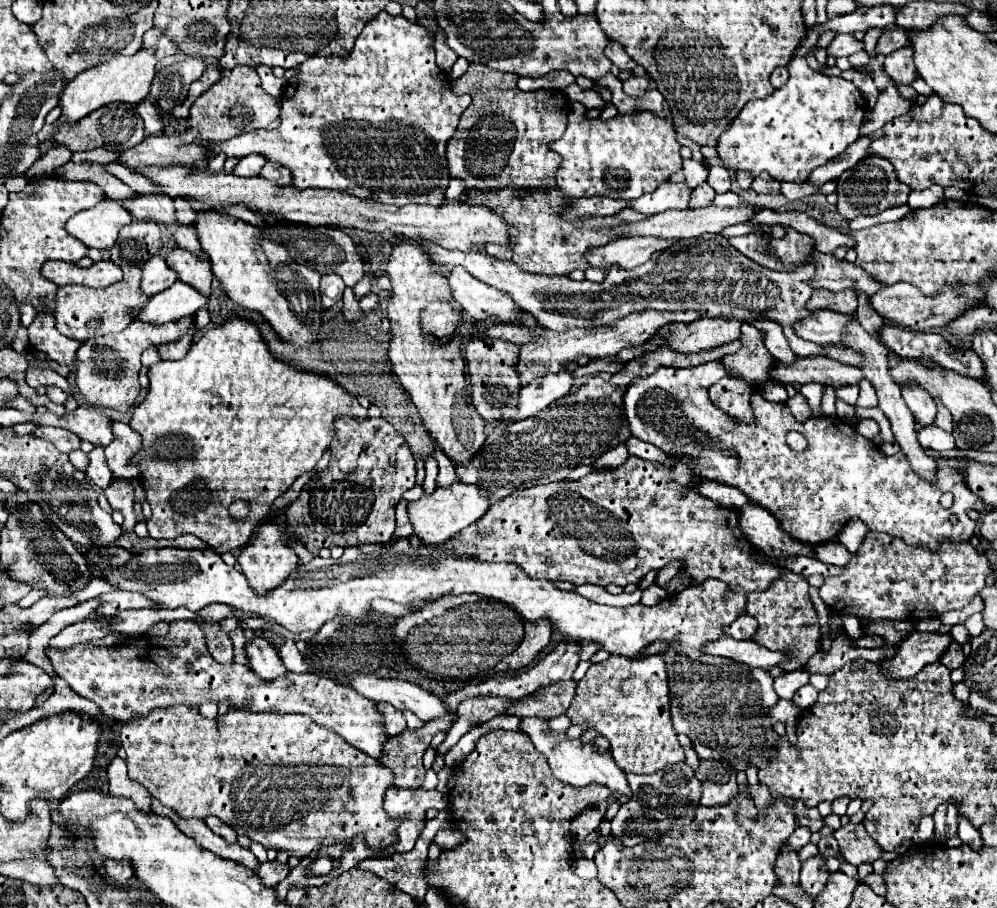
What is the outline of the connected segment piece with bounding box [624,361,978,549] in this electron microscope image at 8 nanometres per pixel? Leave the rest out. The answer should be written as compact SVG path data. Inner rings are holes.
M710 361L706 365L686 369L658 367L648 377L636 377L624 393L624 413L630 425L630 433L646 443L660 447L666 453L692 457L692 467L696 475L740 489L750 503L774 513L786 533L808 545L828 543L854 517L862 519L872 531L890 533L892 537L904 539L906 545L922 545L924 549L940 549L942 541L952 541L952 545L960 545L974 535L976 523L968 517L968 511L978 497L968 489L960 471L954 469L958 467L954 465L954 461L938 465L936 481L928 483L910 469L904 453L886 457L870 439L862 437L852 425L846 425L846 421L842 421L840 417L810 417L800 423L792 417L786 403L766 401L760 393L752 395L756 423L734 421L732 417L716 409L706 393L710 383L716 383L724 375L728 375L724 365L720 361ZM788 431L798 431L806 437L808 447L802 453L792 451L786 443L776 443L774 433ZM946 492L952 493L954 498L950 509L944 509L940 505L940 495Z

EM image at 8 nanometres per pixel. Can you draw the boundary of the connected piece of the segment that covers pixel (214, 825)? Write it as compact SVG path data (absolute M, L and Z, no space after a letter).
M206 817L204 819L206 821L206 825L216 833L216 835L220 835L220 837L224 837L226 841L238 841L238 835L236 835L236 831L230 827L230 825L226 825L226 823L222 823L222 821L218 821L216 817Z

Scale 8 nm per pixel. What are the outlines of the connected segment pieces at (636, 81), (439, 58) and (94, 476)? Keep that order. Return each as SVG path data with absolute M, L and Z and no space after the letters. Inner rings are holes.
M638 73L624 81L624 93L630 97L636 97L636 99L642 97L648 91L648 87L650 87L650 79L644 73Z
M442 31L436 35L434 49L436 49L436 63L438 63L444 71L450 71L450 67L452 67L454 61L458 59L458 55L446 45L446 37L444 37Z
M98 445L88 453L88 469L86 469L86 477L100 489L106 489L110 485L112 479L112 471L106 465L106 457L104 457L104 447Z

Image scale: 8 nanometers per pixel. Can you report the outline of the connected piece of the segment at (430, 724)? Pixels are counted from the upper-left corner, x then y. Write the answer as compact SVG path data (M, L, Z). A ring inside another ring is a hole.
M440 717L438 721L426 721L424 727L410 731L406 729L404 733L400 733L398 737L390 737L384 745L384 757L380 759L382 765L390 767L396 775L394 785L402 789L402 759L408 759L408 765L414 767L414 789L422 787L424 781L424 765L422 765L422 755L428 749L432 737L438 731L444 731L450 727L450 717ZM414 759L414 763L412 763ZM418 759L418 761L416 761Z

